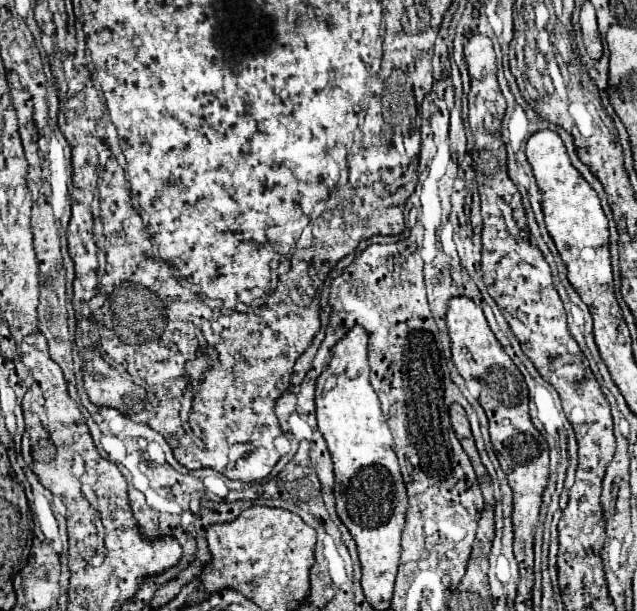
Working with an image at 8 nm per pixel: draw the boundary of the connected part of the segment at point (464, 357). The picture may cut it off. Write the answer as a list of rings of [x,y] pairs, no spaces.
[[[457,296],[449,300],[447,312],[447,330],[451,336],[453,362],[459,374],[469,380],[475,378],[481,384],[479,402],[489,418],[491,442],[501,462],[501,468],[507,472],[509,486],[515,496],[513,506],[513,532],[515,532],[515,552],[521,566],[533,566],[533,538],[535,524],[539,520],[539,508],[543,492],[549,484],[549,446],[543,434],[533,426],[529,418],[529,390],[523,374],[517,370],[513,360],[505,354],[503,346],[491,332],[483,310],[469,298]]]

